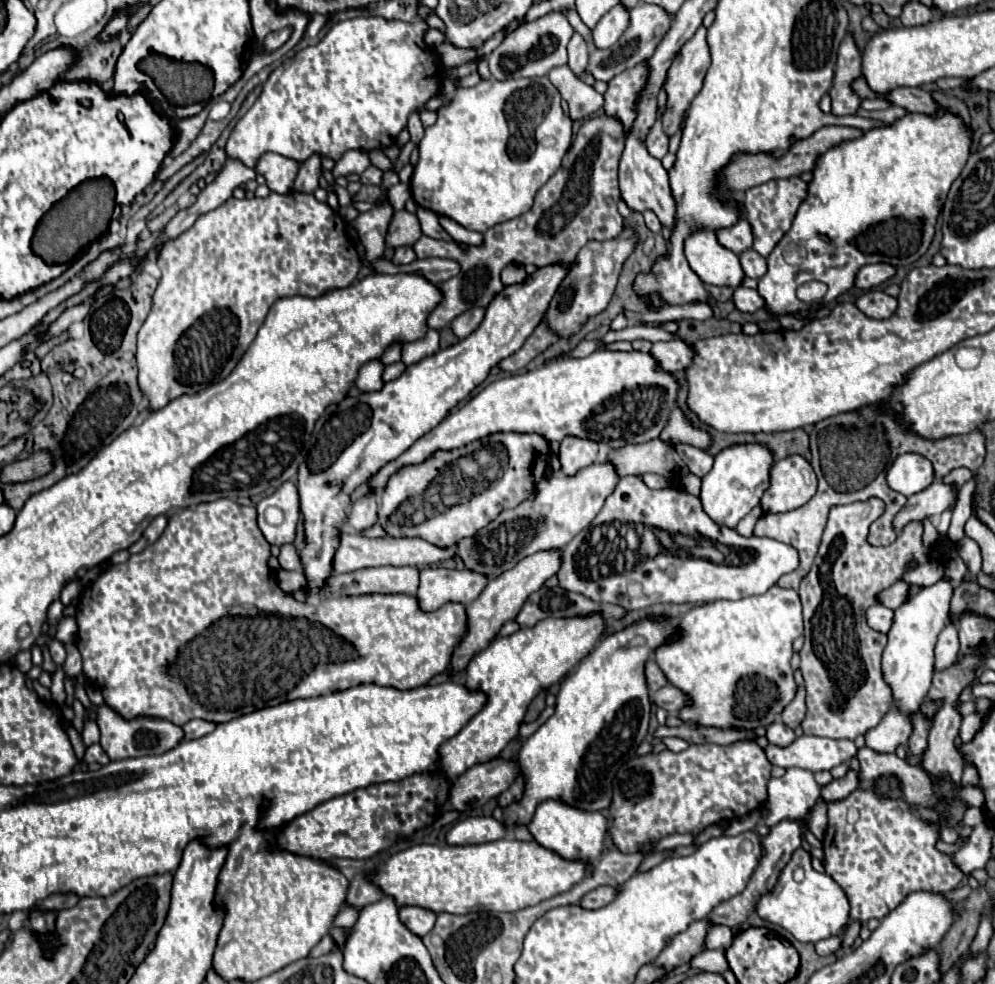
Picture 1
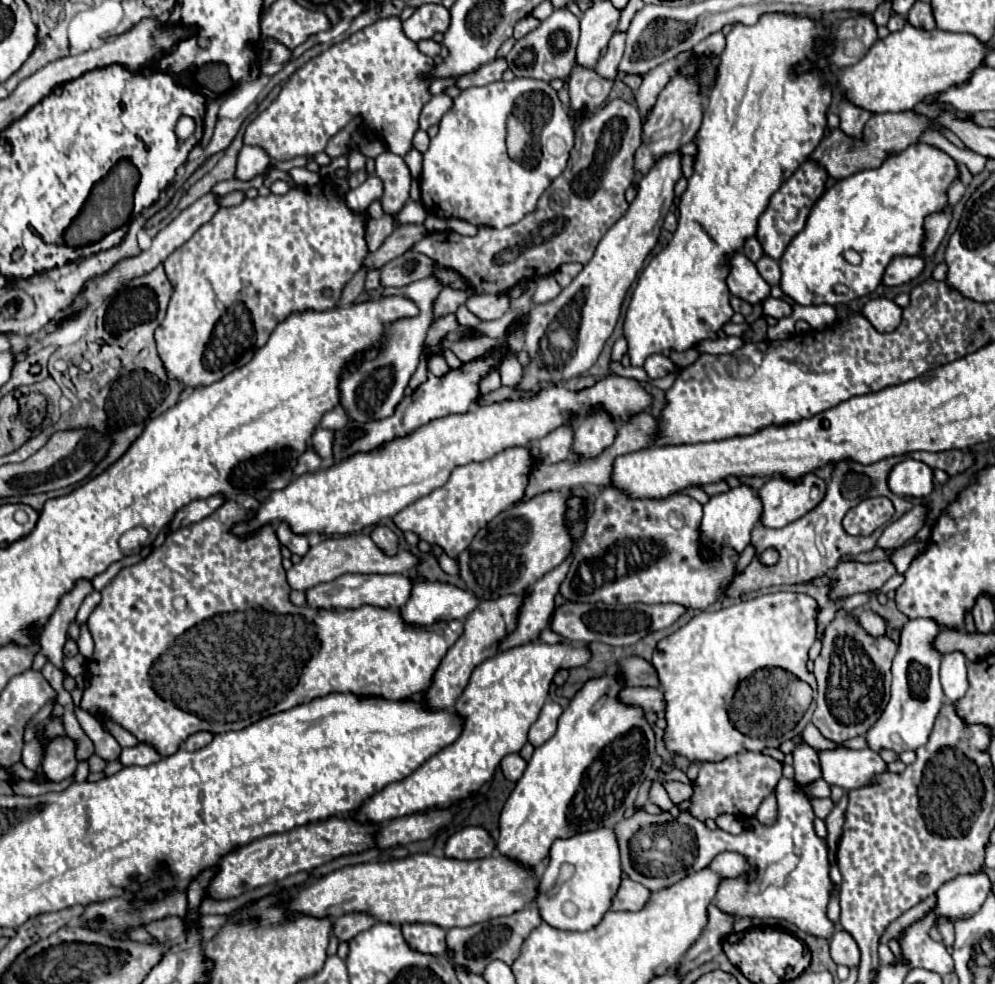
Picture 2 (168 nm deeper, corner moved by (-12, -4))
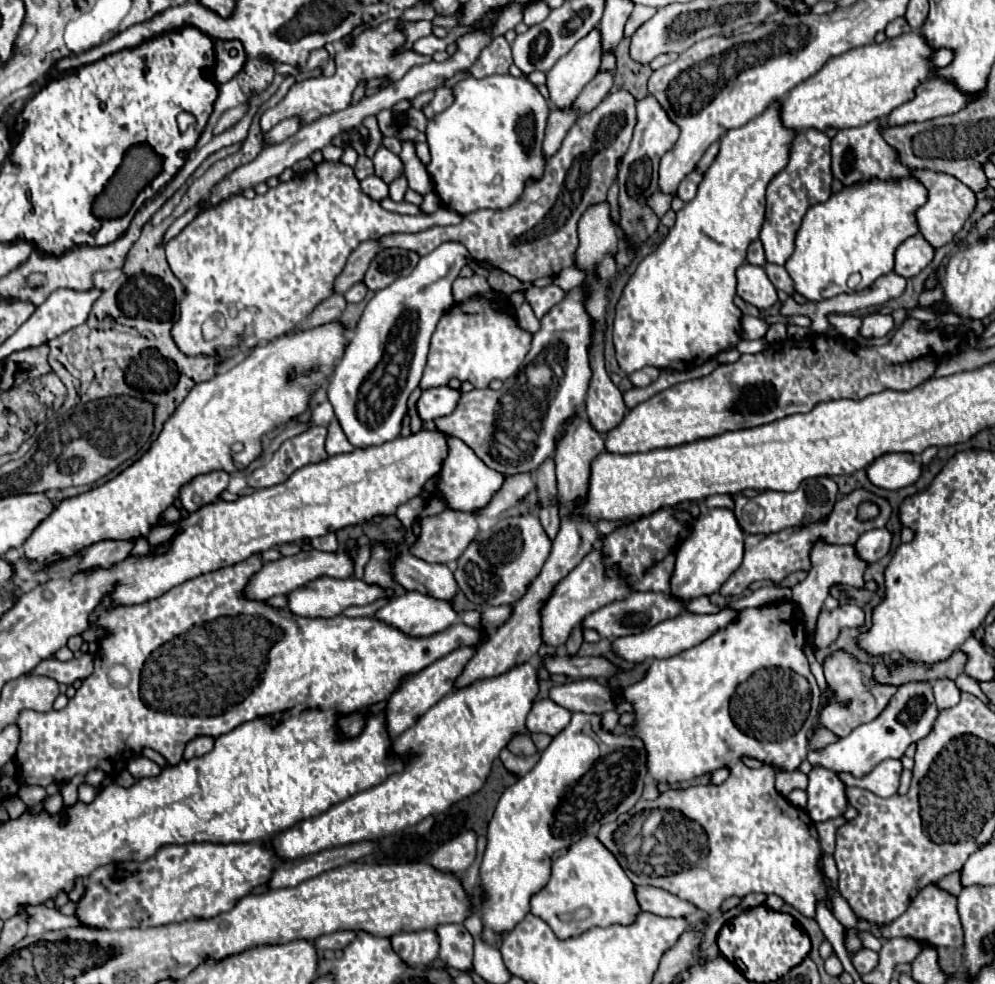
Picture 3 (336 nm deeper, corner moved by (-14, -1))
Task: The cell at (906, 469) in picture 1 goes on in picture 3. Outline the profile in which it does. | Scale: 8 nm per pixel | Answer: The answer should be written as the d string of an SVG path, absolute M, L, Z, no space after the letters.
M887 453L867 467L867 475L881 489L903 489L919 481L921 461L911 453Z

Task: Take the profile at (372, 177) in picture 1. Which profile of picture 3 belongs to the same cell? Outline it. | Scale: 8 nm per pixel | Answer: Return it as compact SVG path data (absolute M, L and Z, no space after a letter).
M371 175L371 177L363 179L361 181L361 189L363 189L363 193L367 193L375 201L381 201L381 199L389 197L389 187L377 175Z

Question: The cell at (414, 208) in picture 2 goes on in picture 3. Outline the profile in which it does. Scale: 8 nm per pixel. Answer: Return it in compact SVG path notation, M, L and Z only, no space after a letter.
M329 161L295 175L287 183L279 183L265 195L255 195L255 199L235 195L219 207L199 213L165 245L167 263L185 287L185 297L179 303L179 321L171 327L171 337L177 349L189 357L215 355L219 361L229 361L237 353L285 335L301 325L321 301L333 295L335 279L361 241L393 233L419 233L435 225L457 223L461 223L461 215L447 211L447 207L417 217L385 211L379 201L373 201L361 191L351 167Z

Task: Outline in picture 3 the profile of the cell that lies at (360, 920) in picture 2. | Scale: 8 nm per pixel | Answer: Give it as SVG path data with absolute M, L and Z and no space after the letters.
M335 931L335 933L329 933L329 935L321 935L315 939L315 947L317 949L343 949L347 947L353 939L355 939L355 931Z

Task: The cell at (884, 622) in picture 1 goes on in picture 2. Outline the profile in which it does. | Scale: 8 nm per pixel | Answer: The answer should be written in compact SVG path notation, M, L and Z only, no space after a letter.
M863 610L861 614L857 614L857 622L867 630L867 634L871 634L875 638L883 636L885 628L887 628L887 622L881 616L873 614L871 610Z

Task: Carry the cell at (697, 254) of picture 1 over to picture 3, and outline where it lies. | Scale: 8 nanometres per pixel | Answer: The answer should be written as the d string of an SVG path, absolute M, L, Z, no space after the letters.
M743 263L737 269L737 295L757 309L767 309L777 303L777 289L765 271L751 263Z

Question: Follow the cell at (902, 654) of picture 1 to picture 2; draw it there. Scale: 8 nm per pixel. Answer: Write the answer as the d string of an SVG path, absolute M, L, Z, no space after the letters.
M929 618L909 620L901 630L901 646L893 658L893 684L891 684L891 700L881 712L881 718L865 732L867 748L881 752L893 750L901 754L905 750L917 750L929 740L935 718L943 706L943 690L939 682L939 664L941 654L933 650L931 642L939 634L939 626Z

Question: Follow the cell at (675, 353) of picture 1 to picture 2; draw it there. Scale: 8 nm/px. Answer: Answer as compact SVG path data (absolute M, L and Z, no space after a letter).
M653 354L653 356L649 356L649 358L645 360L643 370L647 372L647 376L649 376L651 380L655 380L655 378L663 378L663 376L667 376L669 372L673 372L675 366L673 366L673 362L671 362L667 356Z

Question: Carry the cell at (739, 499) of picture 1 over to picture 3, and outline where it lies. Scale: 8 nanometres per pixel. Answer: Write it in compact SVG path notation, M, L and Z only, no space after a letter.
M711 509L701 513L691 535L679 547L675 575L671 577L671 593L679 599L693 599L719 591L731 571L743 561L743 539L745 533L733 509Z

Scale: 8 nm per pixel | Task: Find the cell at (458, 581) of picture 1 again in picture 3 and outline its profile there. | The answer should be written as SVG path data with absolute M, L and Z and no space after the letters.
M407 591L405 595L393 597L375 617L407 635L427 637L451 627L459 613L449 601L419 591Z

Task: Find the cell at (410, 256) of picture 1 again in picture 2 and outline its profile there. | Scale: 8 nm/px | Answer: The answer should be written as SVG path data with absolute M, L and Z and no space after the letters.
M407 250L405 254L393 258L385 266L381 266L381 286L407 286L409 282L421 280L431 276L435 270L435 262L429 260L423 254L417 254L413 250Z

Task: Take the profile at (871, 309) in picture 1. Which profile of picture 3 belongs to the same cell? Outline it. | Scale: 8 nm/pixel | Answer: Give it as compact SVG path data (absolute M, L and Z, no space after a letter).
M873 311L863 317L861 335L863 337L885 337L893 329L893 325L895 323L893 323L891 315L883 315L879 311Z

